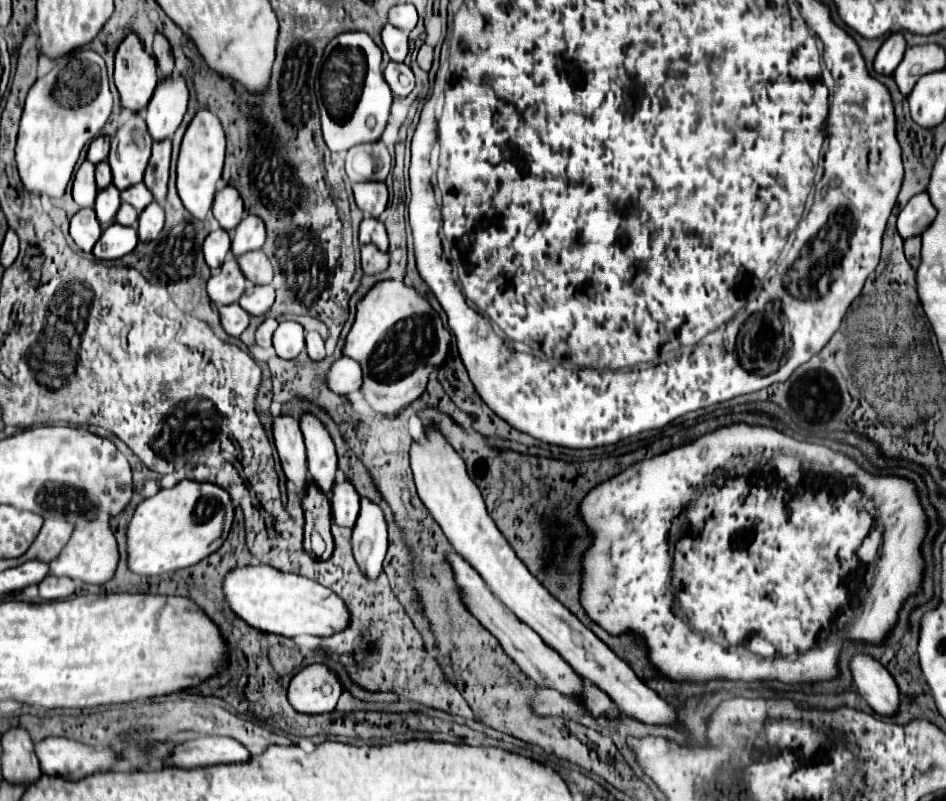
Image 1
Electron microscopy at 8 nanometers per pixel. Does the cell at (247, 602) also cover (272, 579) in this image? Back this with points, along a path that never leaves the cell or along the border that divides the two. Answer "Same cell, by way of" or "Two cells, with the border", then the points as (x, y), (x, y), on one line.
Same cell, by way of (258, 589)

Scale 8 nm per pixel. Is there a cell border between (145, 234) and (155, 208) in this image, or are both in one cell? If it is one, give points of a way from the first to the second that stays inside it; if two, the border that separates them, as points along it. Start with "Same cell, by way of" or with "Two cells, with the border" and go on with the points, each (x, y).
Same cell, by way of (145, 233)

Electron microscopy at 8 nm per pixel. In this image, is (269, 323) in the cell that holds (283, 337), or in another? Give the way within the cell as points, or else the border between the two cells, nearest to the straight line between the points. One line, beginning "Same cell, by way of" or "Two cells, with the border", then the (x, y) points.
Two cells, with the border (273, 353), (272, 336), (273, 333), (277, 330), (277, 327), (279, 326), (280, 322)

